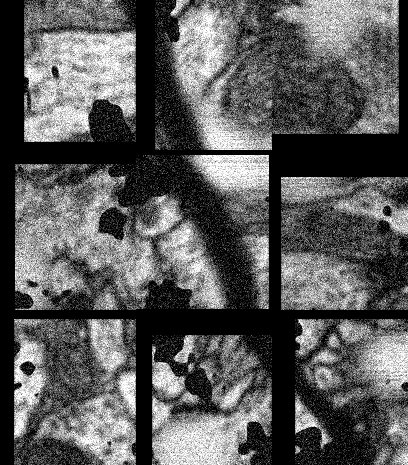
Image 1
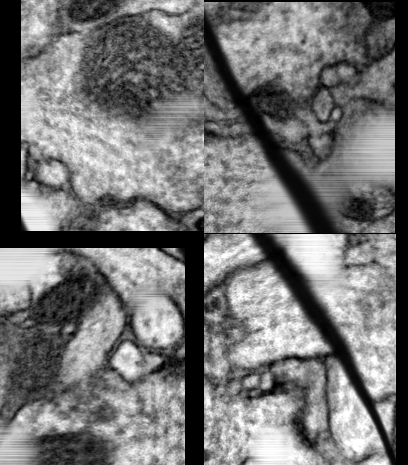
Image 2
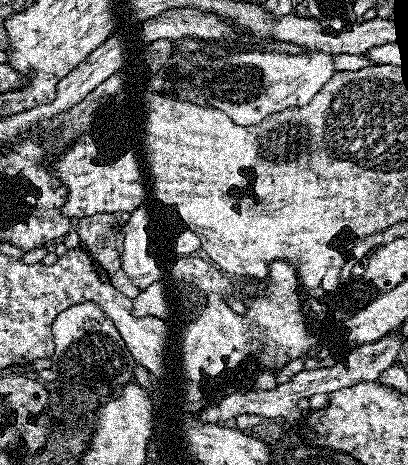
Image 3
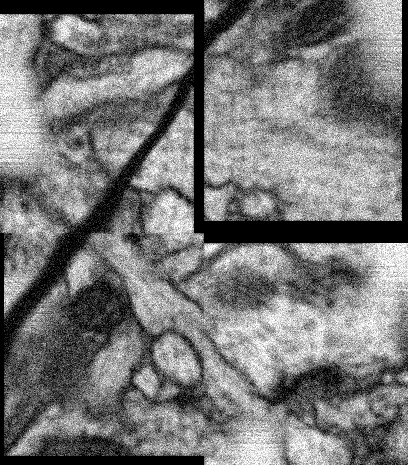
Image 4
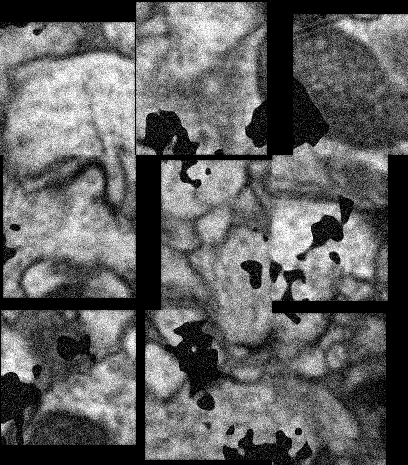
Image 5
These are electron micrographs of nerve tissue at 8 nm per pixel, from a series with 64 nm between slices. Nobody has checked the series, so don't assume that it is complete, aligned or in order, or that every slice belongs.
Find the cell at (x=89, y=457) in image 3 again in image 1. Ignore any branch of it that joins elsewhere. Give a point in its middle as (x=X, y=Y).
(x=106, y=327)

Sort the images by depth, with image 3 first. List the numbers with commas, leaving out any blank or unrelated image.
3, 4, 2, 5, 1

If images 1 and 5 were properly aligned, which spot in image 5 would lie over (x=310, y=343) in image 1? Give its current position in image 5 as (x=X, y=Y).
(x=319, y=326)

